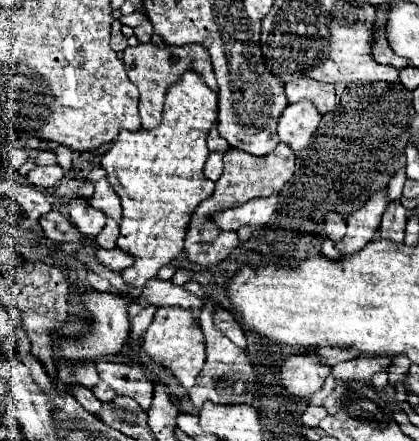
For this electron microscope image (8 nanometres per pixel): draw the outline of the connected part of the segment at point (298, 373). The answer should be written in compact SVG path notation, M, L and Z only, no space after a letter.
M291 354L283 364L283 386L295 396L309 396L323 388L329 366L321 364L317 354Z

